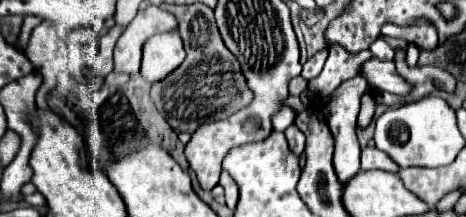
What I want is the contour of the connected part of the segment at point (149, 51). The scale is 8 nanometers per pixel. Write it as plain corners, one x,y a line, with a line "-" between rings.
178,32
156,34
144,46
140,76
148,84
156,84
164,80
168,74
172,74
184,62
184,58
186,58
186,52
184,52
182,40
178,38

